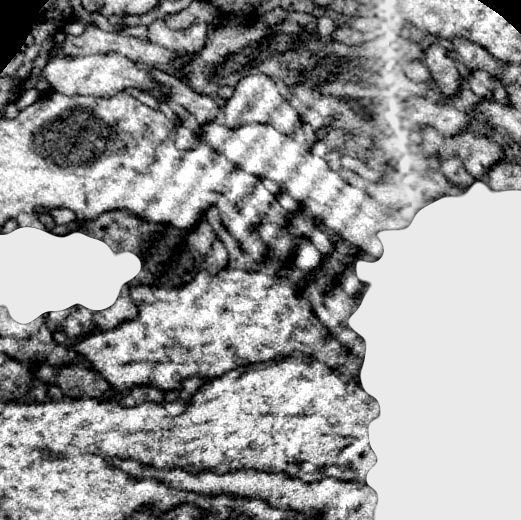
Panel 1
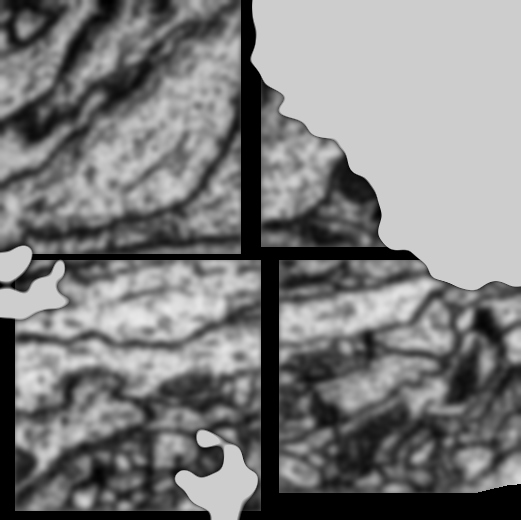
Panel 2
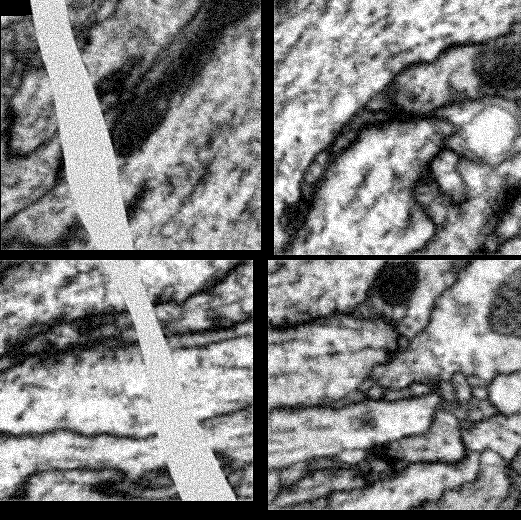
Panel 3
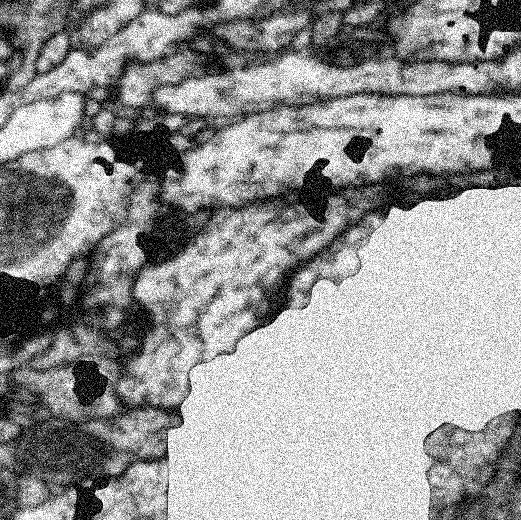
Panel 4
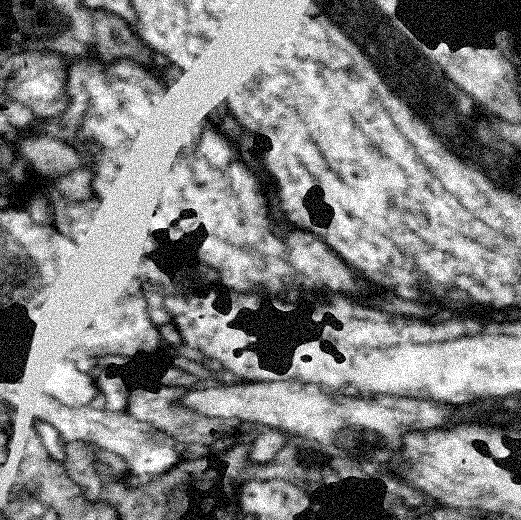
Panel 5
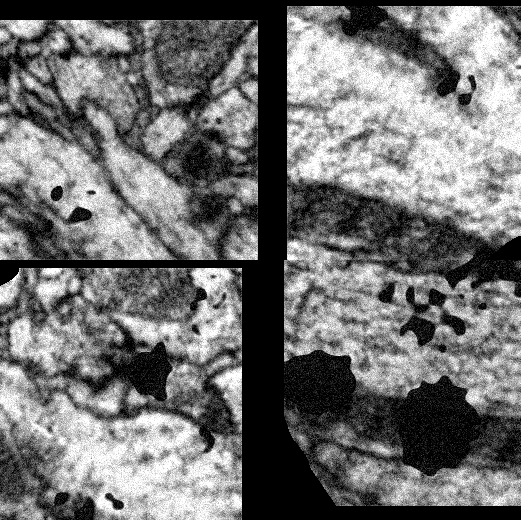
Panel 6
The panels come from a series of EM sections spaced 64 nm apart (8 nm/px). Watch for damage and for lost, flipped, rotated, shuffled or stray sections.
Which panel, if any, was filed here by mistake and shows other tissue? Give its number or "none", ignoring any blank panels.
none

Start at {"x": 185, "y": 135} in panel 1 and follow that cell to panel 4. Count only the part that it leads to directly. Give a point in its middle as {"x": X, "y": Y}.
{"x": 104, "y": 121}

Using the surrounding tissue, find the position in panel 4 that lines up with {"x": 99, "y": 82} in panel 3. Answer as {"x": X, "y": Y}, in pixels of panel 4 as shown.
{"x": 454, "y": 448}

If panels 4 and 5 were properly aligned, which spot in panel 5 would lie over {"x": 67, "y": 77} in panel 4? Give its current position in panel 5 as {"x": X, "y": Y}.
{"x": 65, "y": 415}

